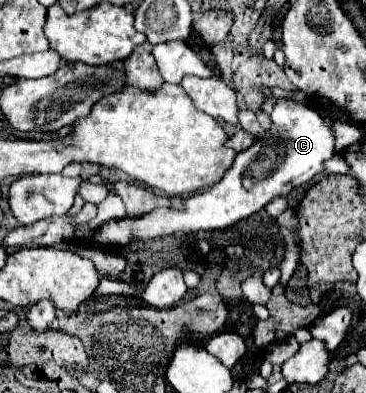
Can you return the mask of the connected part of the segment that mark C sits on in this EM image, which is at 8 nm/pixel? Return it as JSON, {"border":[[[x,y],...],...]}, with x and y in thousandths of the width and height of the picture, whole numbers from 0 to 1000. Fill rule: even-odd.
{"border":[[[768,249],[751,260],[740,285],[740,326],[724,351],[691,366],[680,382],[648,392],[642,412],[620,433],[620,443],[577,473],[555,494],[527,494],[522,504],[500,509],[500,529],[429,529],[391,555],[336,555],[336,560],[298,560],[265,580],[227,580],[205,601],[210,606],[260,606],[260,616],[287,621],[342,621],[358,606],[429,606],[462,601],[478,590],[544,590],[544,585],[587,585],[587,580],[626,580],[642,565],[708,539],[724,529],[751,499],[790,494],[806,473],[844,463],[861,443],[883,438],[883,412],[910,402],[915,346],[904,321],[883,310],[866,280],[801,260],[795,249]]]}

